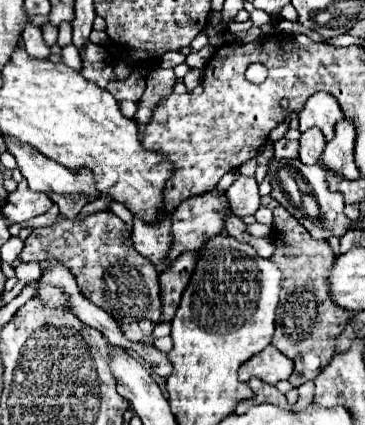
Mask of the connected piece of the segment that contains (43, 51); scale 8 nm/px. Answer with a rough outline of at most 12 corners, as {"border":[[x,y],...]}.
{"border":[[24,22],[20,38],[32,58],[48,58],[42,30]]}

